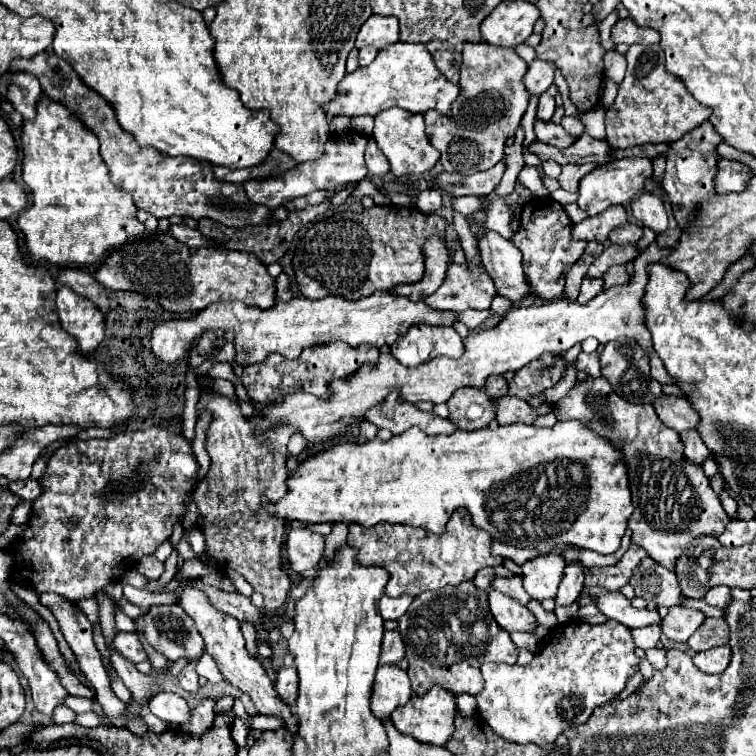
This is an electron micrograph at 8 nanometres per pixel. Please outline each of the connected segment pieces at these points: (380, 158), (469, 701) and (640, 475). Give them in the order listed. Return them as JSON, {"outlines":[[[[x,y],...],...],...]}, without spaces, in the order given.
{"outlines":[[[[372,136],[366,146],[366,168],[370,176],[386,176],[390,172],[390,164],[384,158],[384,154],[378,150],[376,142],[372,142]]],[[[460,694],[460,696],[456,698],[456,702],[458,702],[458,712],[460,712],[462,718],[472,718],[472,716],[476,716],[476,698],[474,698],[474,696],[470,696],[470,694]]],[[[600,376],[578,382],[568,392],[568,396],[552,406],[552,412],[558,420],[576,418],[590,430],[604,434],[618,444],[626,444],[624,454],[628,462],[634,502],[634,514],[628,520],[628,528],[632,530],[632,540],[644,546],[648,556],[654,558],[660,566],[674,570],[676,560],[684,554],[694,538],[718,538],[724,532],[730,518],[724,512],[718,494],[714,494],[710,480],[702,472],[702,466],[684,462],[684,444],[680,434],[662,426],[654,406],[626,402],[612,390],[610,382]]]]}

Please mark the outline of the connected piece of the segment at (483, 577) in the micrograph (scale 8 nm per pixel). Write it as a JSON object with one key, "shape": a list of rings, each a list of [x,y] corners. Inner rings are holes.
{"shape":[[[498,566],[498,568],[484,568],[484,570],[480,570],[478,574],[476,574],[476,578],[472,580],[474,584],[476,584],[476,588],[480,588],[480,590],[490,590],[490,582],[494,580],[494,578],[498,578],[498,576],[512,576],[512,572],[508,570],[508,568],[504,568],[504,566]]]}

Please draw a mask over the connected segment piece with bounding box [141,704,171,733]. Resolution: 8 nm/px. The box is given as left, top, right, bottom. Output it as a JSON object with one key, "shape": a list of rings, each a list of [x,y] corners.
{"shape":[[[144,704],[144,706],[142,706],[141,717],[146,725],[148,725],[148,730],[151,732],[162,733],[171,730],[166,722],[160,720],[150,712],[148,704]]]}

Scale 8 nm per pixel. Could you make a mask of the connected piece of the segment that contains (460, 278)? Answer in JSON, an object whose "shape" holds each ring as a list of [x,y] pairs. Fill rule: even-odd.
{"shape":[[[450,264],[444,284],[424,302],[434,310],[488,310],[494,294],[494,282],[484,268]]]}

